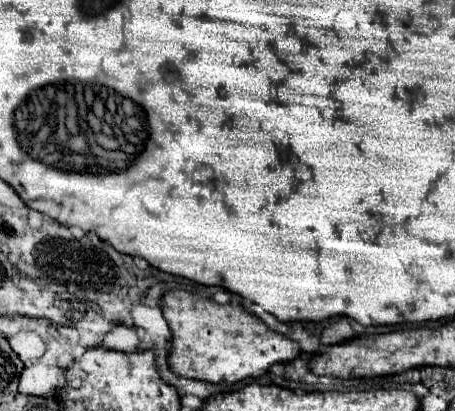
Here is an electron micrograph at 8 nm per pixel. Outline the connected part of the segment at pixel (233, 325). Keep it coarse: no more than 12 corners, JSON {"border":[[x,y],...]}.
{"border":[[167,290],[171,370],[235,384],[301,346],[251,316]]}

